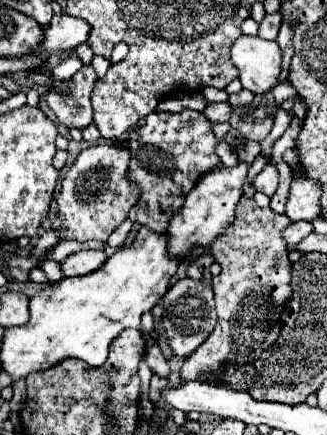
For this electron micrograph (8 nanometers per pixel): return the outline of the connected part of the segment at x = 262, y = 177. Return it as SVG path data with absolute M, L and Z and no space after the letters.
M274 163L268 165L266 169L262 169L256 175L254 187L256 187L256 191L260 191L260 193L264 193L268 197L272 197L276 193L276 189L278 189L278 171L276 171L276 165Z

